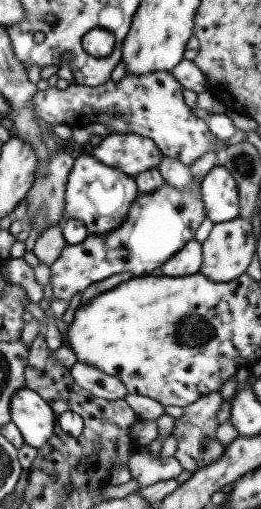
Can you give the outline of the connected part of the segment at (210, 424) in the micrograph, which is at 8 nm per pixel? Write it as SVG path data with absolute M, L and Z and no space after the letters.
M220 389L212 391L185 405L182 414L174 418L172 433L176 439L176 450L173 457L178 461L182 470L193 474L197 469L202 469L205 465L214 463L218 457L222 457L224 446L216 440L216 427L218 427L216 411L222 401Z

